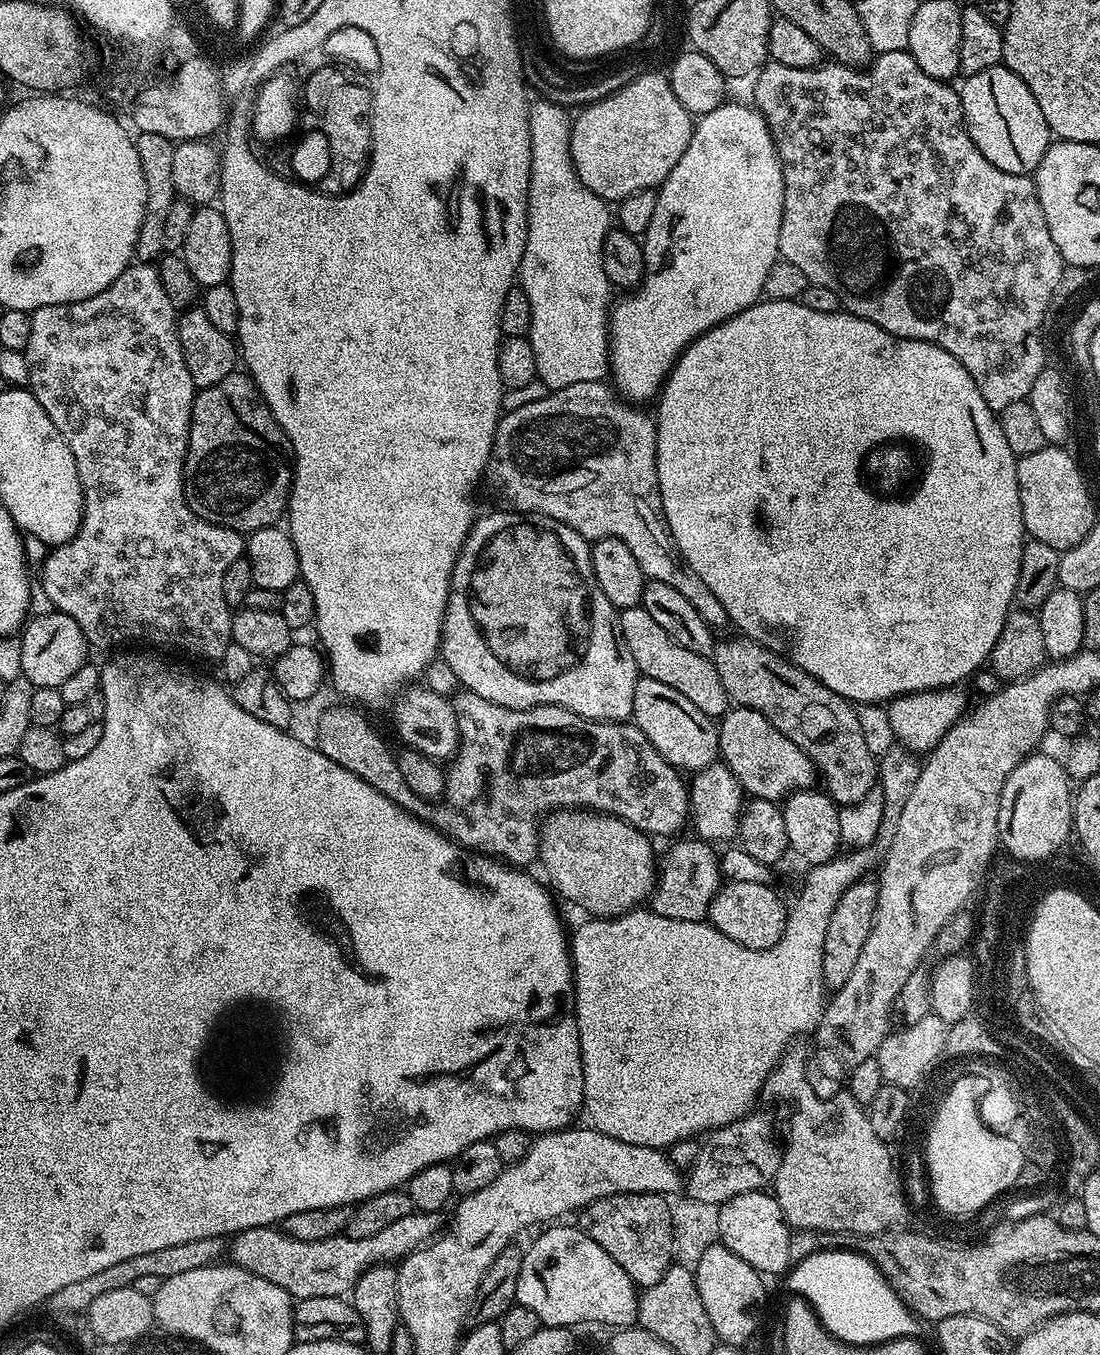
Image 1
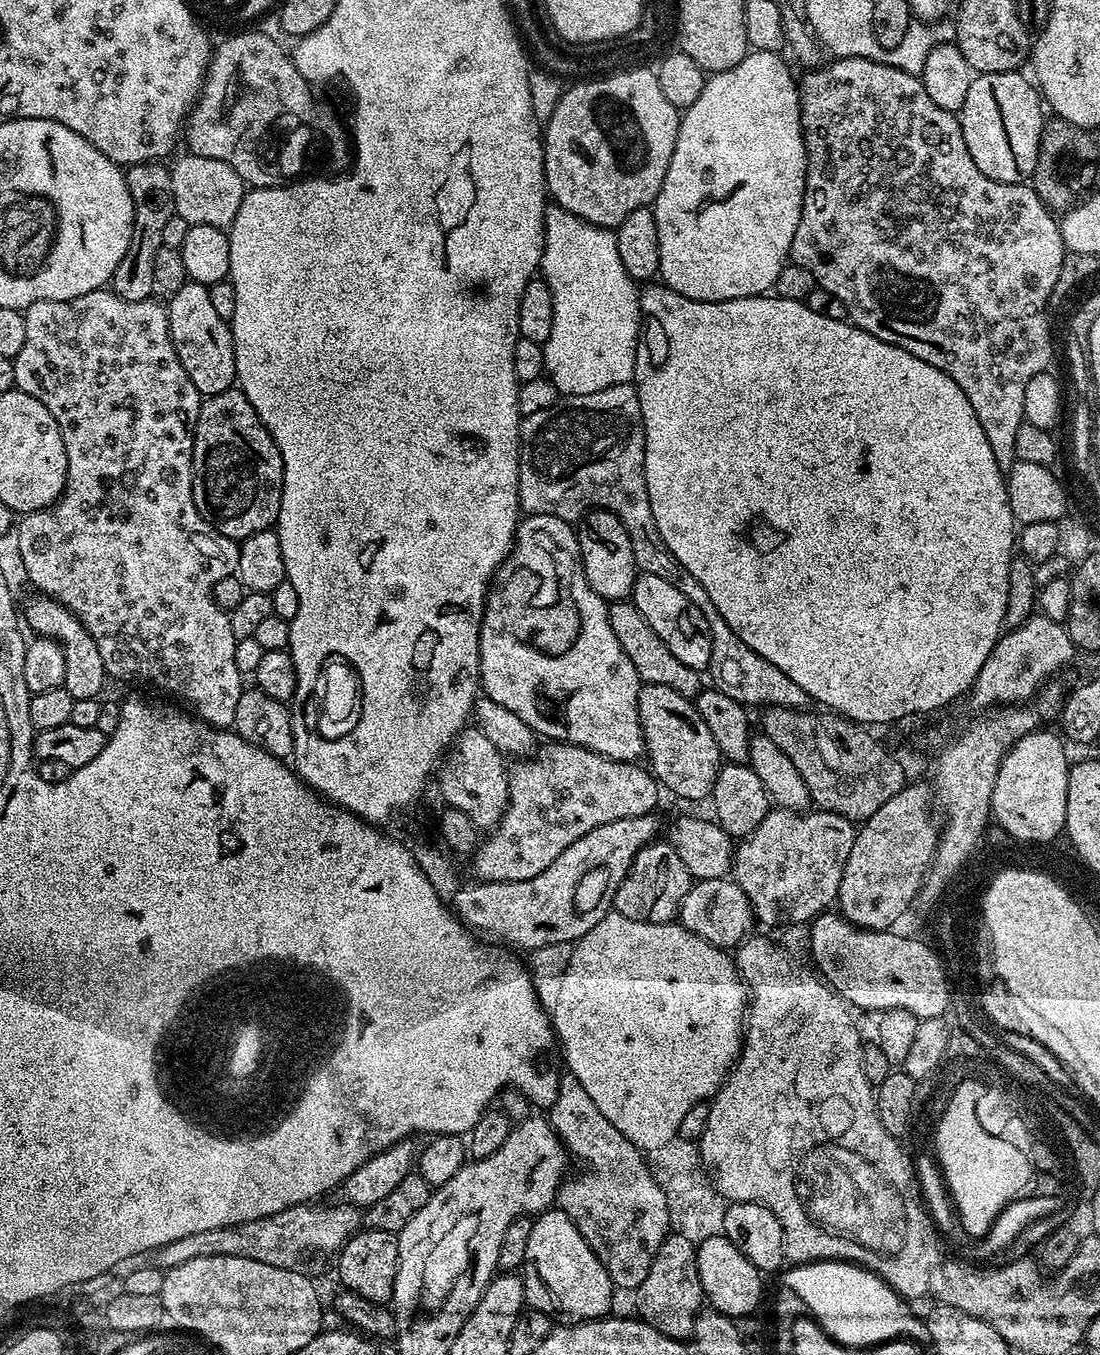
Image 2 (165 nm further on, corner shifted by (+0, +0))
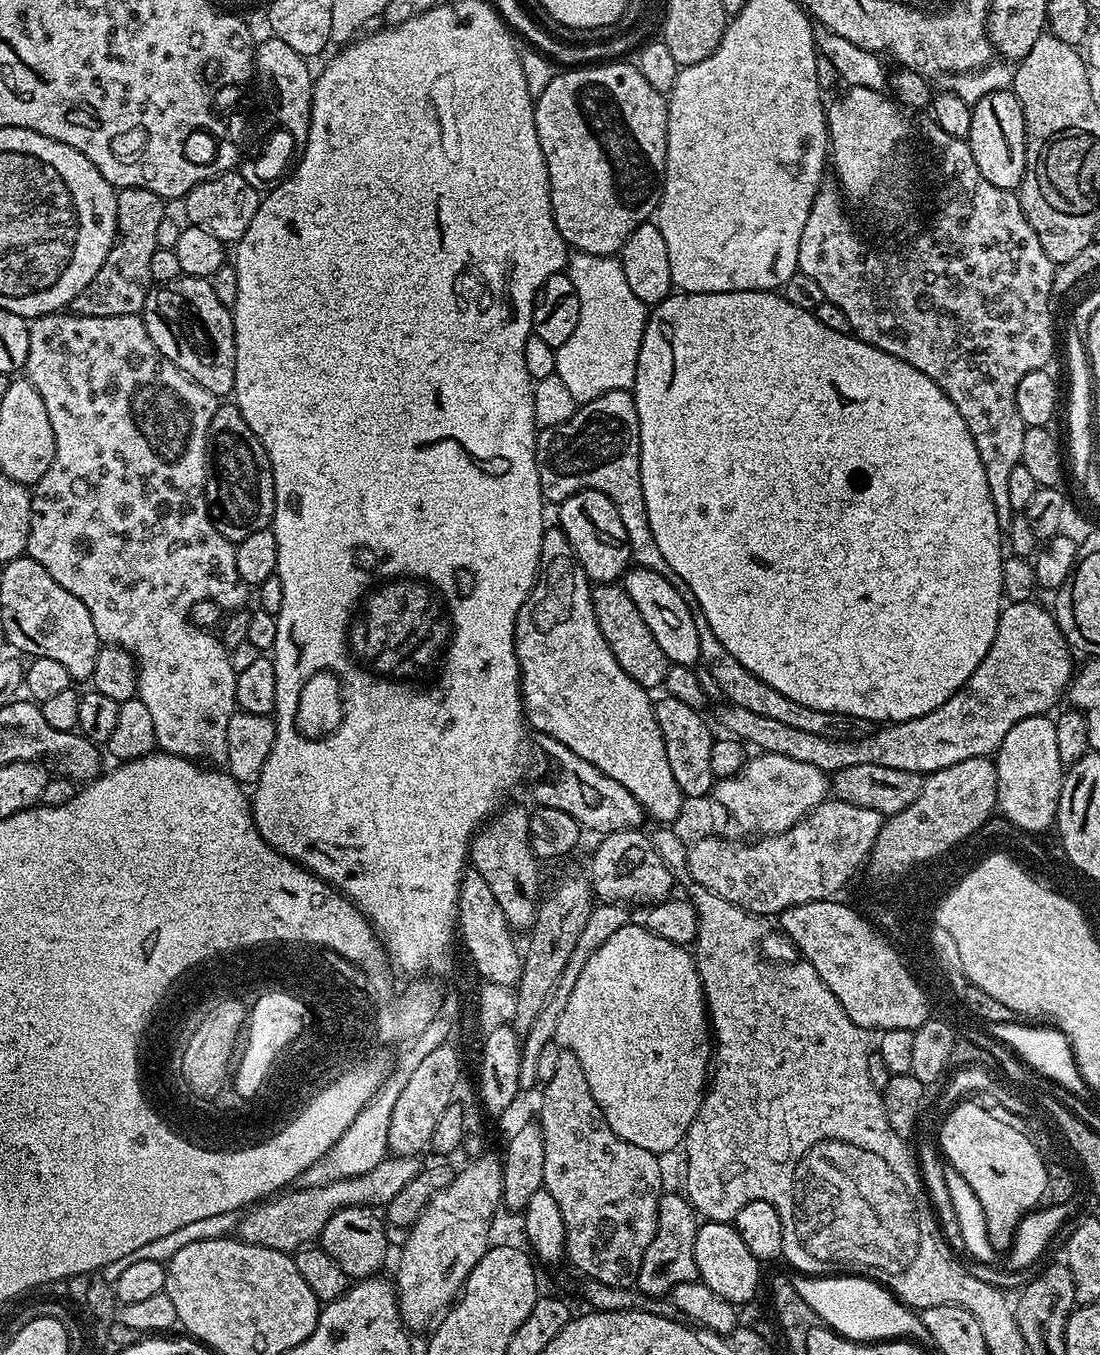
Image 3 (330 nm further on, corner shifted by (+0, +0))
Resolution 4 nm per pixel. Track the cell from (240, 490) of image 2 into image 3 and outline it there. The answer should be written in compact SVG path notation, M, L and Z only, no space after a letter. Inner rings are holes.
M224 403L217 407L214 418L210 418L204 497L218 534L227 540L239 542L271 525L272 517L276 514L276 491L268 451L254 430L250 430L235 403Z

